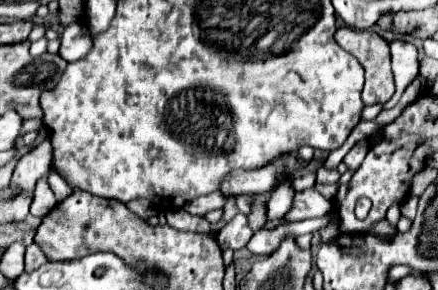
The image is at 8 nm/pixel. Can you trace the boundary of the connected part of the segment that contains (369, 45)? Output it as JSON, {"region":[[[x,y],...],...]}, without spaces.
{"region":[[[348,27],[336,31],[336,41],[366,69],[366,85],[362,91],[364,105],[386,103],[394,95],[388,43],[374,31],[354,31]]]}

